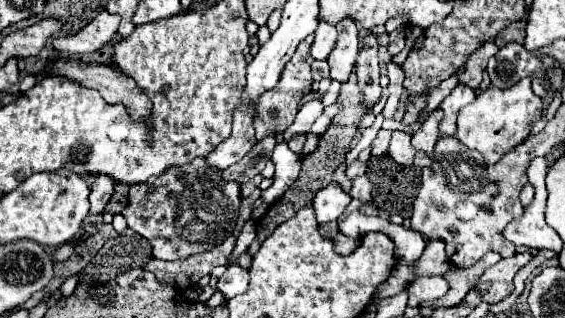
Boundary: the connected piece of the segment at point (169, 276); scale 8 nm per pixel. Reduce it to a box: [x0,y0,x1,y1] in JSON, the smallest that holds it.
[147,236,236,290]

